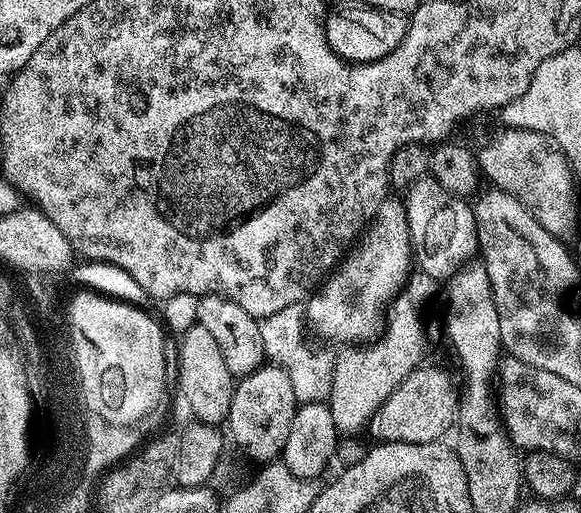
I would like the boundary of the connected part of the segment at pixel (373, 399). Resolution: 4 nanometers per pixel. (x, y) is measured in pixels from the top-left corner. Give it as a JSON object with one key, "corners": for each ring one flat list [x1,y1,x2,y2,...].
{"corners":[[419,268,414,269,390,302,380,333,364,344,349,344,336,351,335,376,331,379,331,396,327,404,335,419,335,428,342,435,364,431,384,401,426,361,421,309,436,294,438,297,438,279,427,276,427,272]]}

